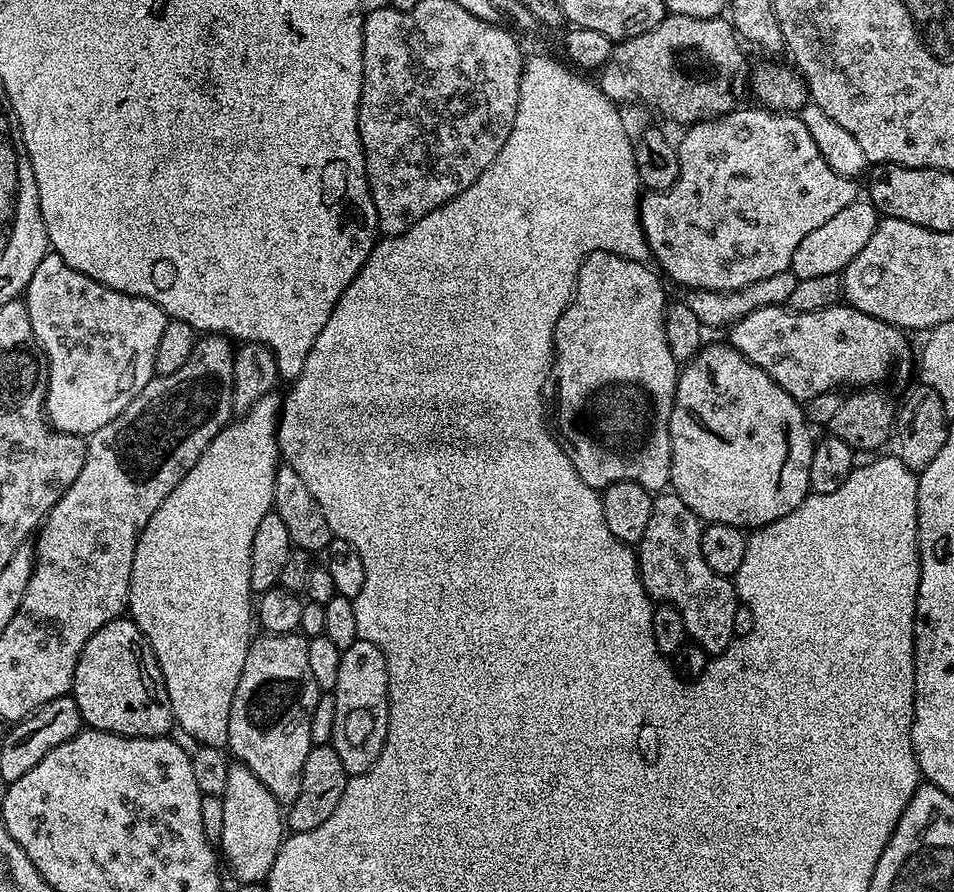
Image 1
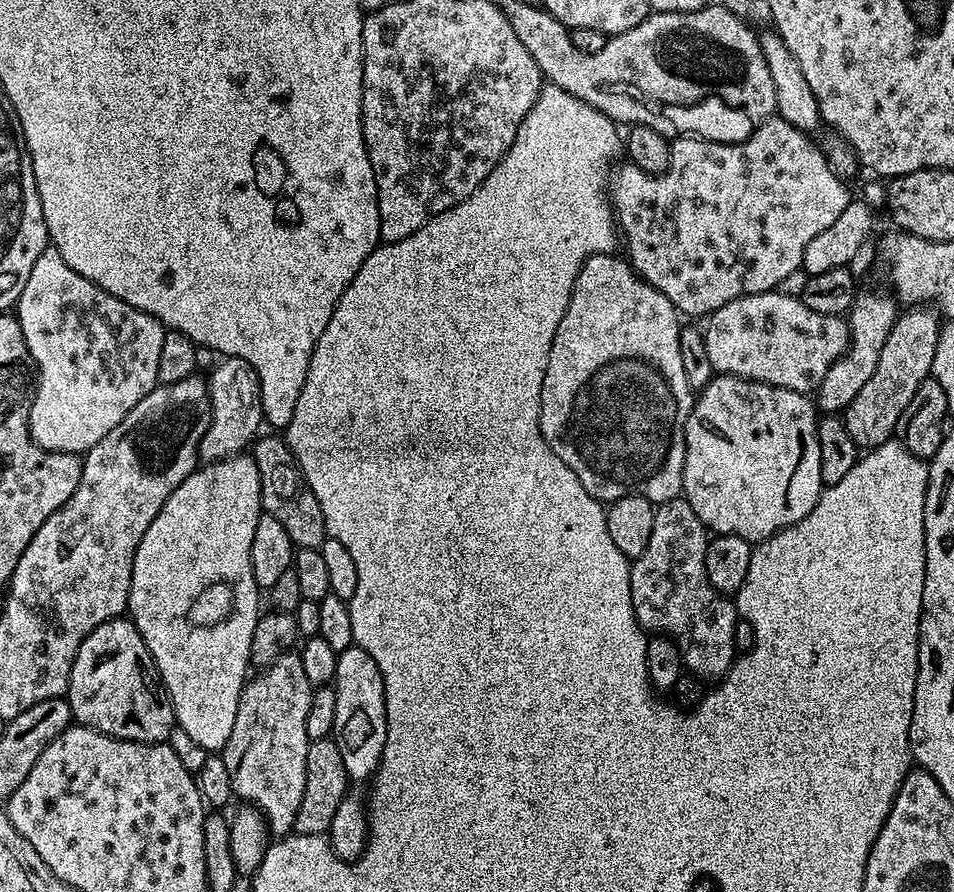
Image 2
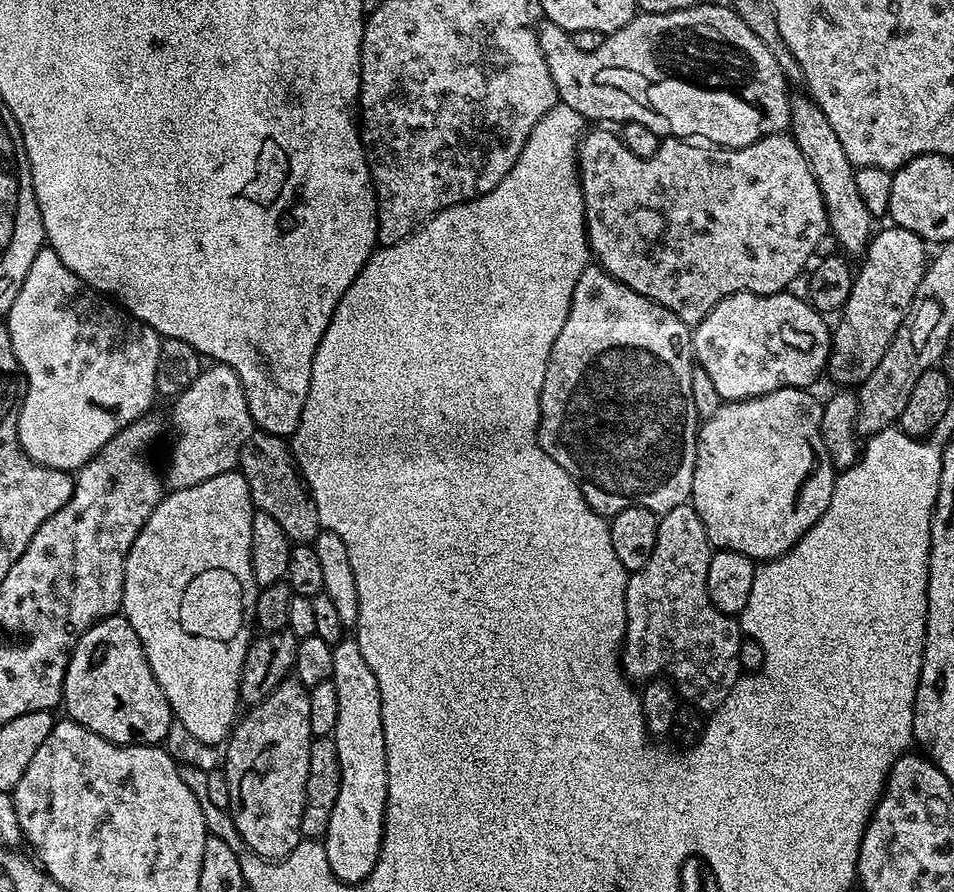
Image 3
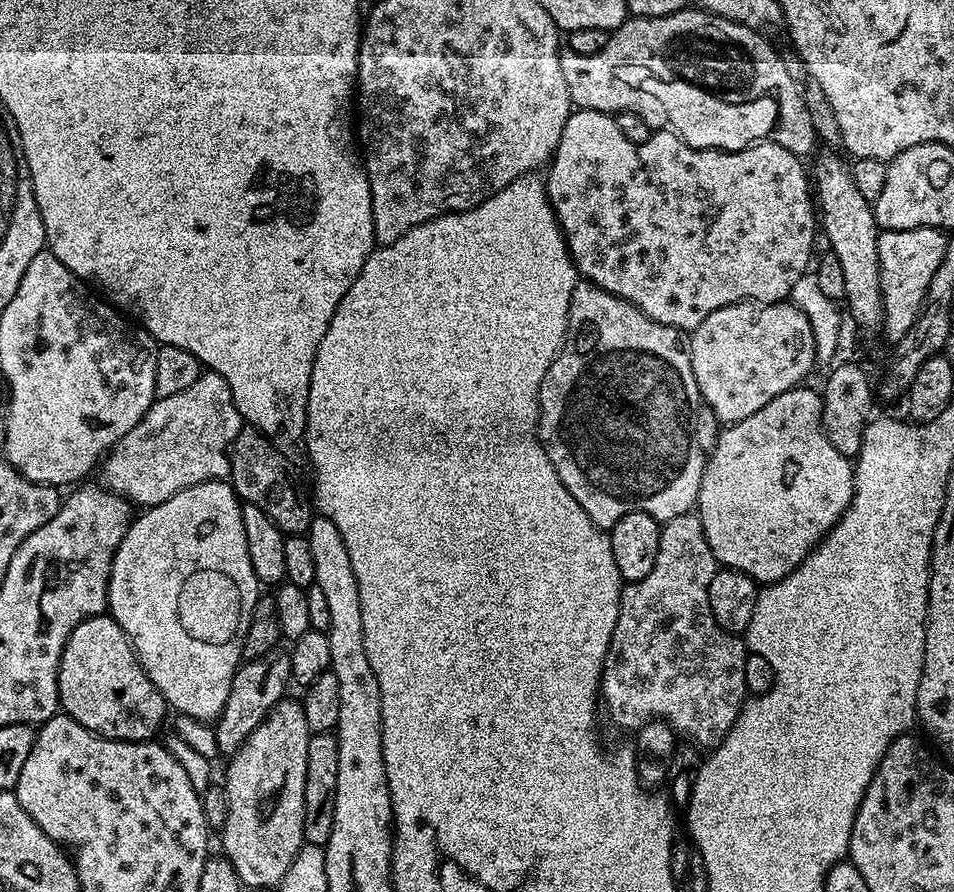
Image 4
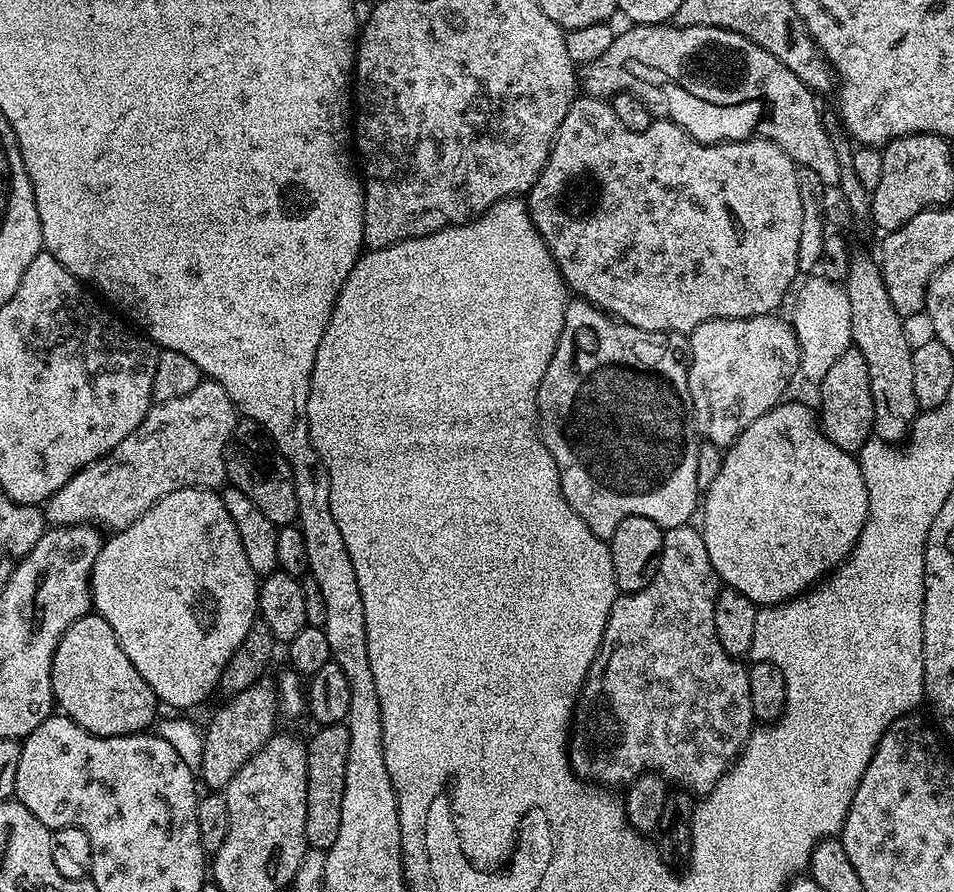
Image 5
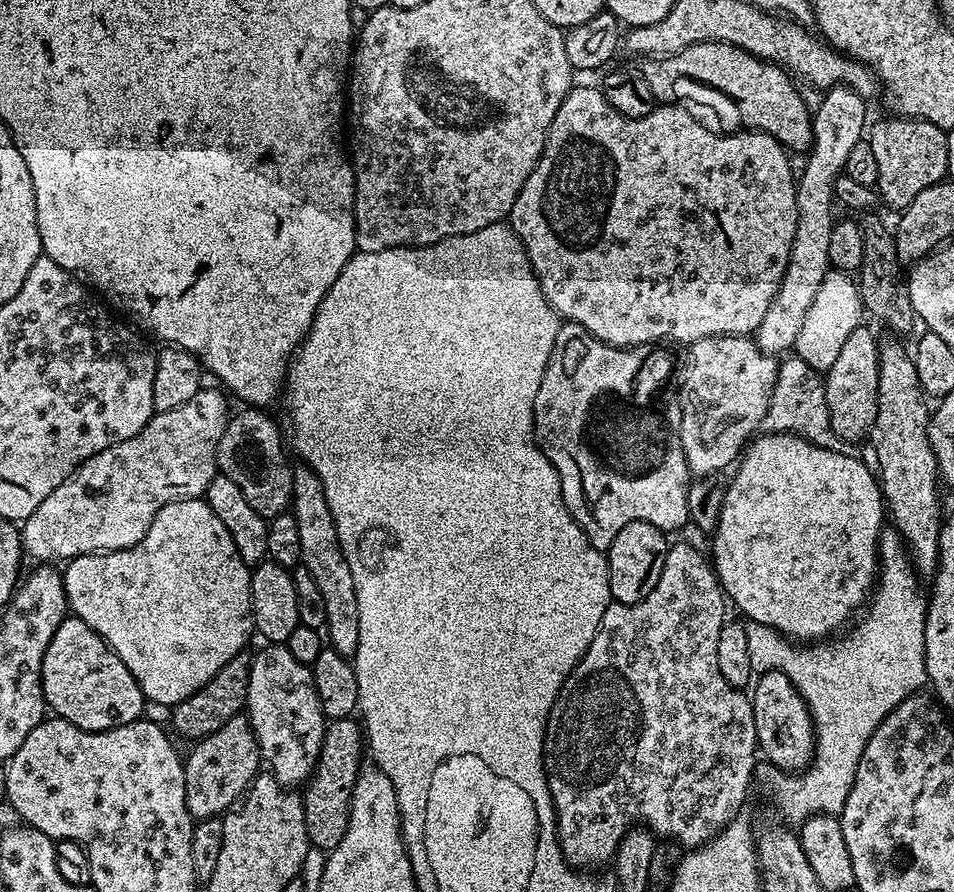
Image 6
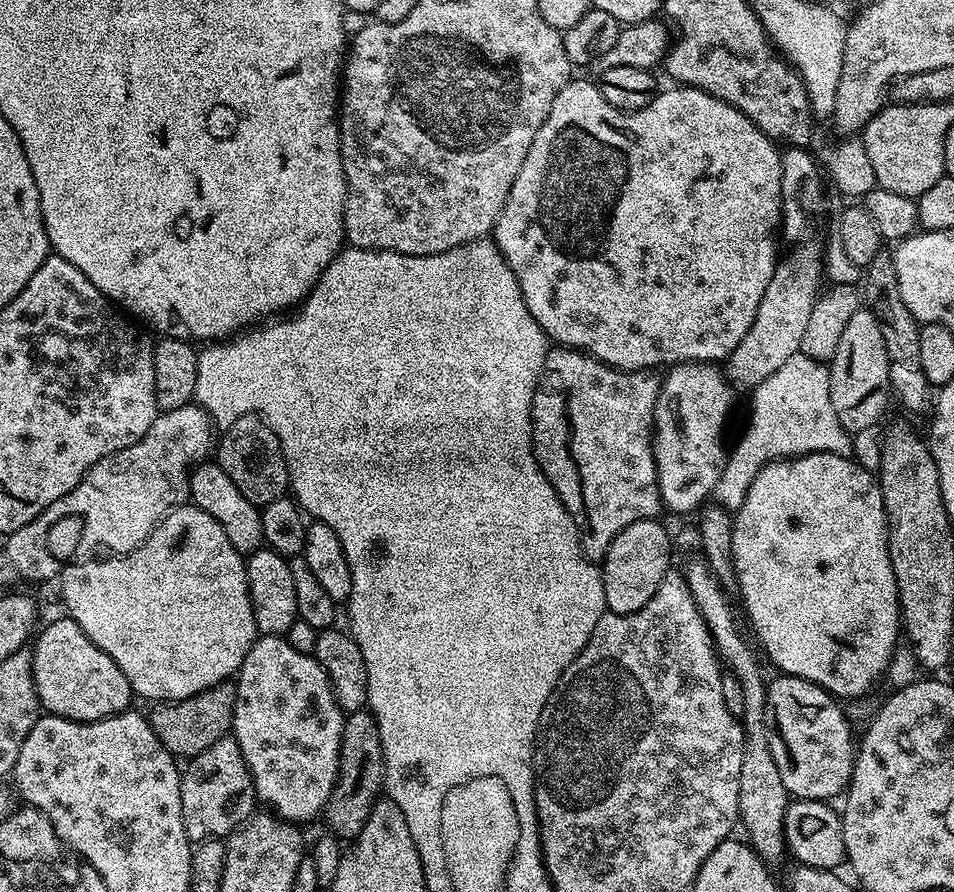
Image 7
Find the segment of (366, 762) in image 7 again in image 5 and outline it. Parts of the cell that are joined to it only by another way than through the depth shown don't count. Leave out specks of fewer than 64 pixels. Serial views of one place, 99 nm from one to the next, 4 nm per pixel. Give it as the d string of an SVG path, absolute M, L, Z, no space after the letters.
M347 723L321 724L312 737L307 737L308 773L306 774L306 838L309 848L327 850L338 839L338 826L342 826L342 794L346 786L346 758L350 754L350 730Z

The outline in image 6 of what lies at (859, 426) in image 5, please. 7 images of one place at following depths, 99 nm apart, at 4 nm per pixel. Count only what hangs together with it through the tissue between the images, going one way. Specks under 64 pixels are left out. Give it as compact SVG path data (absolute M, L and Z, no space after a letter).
M859 326L850 334L839 351L838 358L823 377L826 406L829 407L830 426L843 442L860 440L869 435L878 414L878 358L881 343L866 326Z

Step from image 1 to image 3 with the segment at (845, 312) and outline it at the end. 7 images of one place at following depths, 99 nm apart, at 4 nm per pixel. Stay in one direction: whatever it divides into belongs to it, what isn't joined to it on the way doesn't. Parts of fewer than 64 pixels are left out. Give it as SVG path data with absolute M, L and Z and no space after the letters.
M787 290L783 292L775 292L769 296L759 296L753 292L739 292L738 294L730 294L726 298L722 298L722 302L718 302L714 306L714 310L710 310L706 314L706 318L701 324L695 325L692 333L692 351L694 353L695 363L702 369L706 370L706 374L710 374L710 379L713 380L714 386L718 389L721 401L729 400L749 400L755 396L762 394L770 394L771 392L782 392L793 388L811 389L812 383L828 367L828 355L832 352L832 332L830 324L827 324L825 317L817 312L807 299L802 297L794 297Z

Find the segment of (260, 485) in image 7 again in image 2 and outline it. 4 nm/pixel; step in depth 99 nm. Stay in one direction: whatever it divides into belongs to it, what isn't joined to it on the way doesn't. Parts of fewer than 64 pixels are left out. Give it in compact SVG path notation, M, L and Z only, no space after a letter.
M261 435L250 448L250 455L258 466L258 478L262 482L260 506L263 515L269 516L278 521L279 524L285 528L286 534L290 534L290 538L296 548L319 548L328 536L326 522L322 518L322 506L318 506L318 498L314 498L314 490L310 490L310 486L306 482L302 470L296 465L294 454L288 449L287 439L280 437L279 440L279 438L276 437L279 435L268 435L272 436Z

